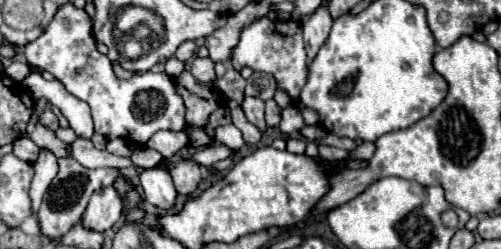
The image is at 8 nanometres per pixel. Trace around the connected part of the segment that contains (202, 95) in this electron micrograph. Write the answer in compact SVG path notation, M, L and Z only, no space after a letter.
M188 70L176 78L176 92L182 94L184 106L188 106L186 124L190 128L204 128L210 114L222 106L220 94L214 88L200 84Z

